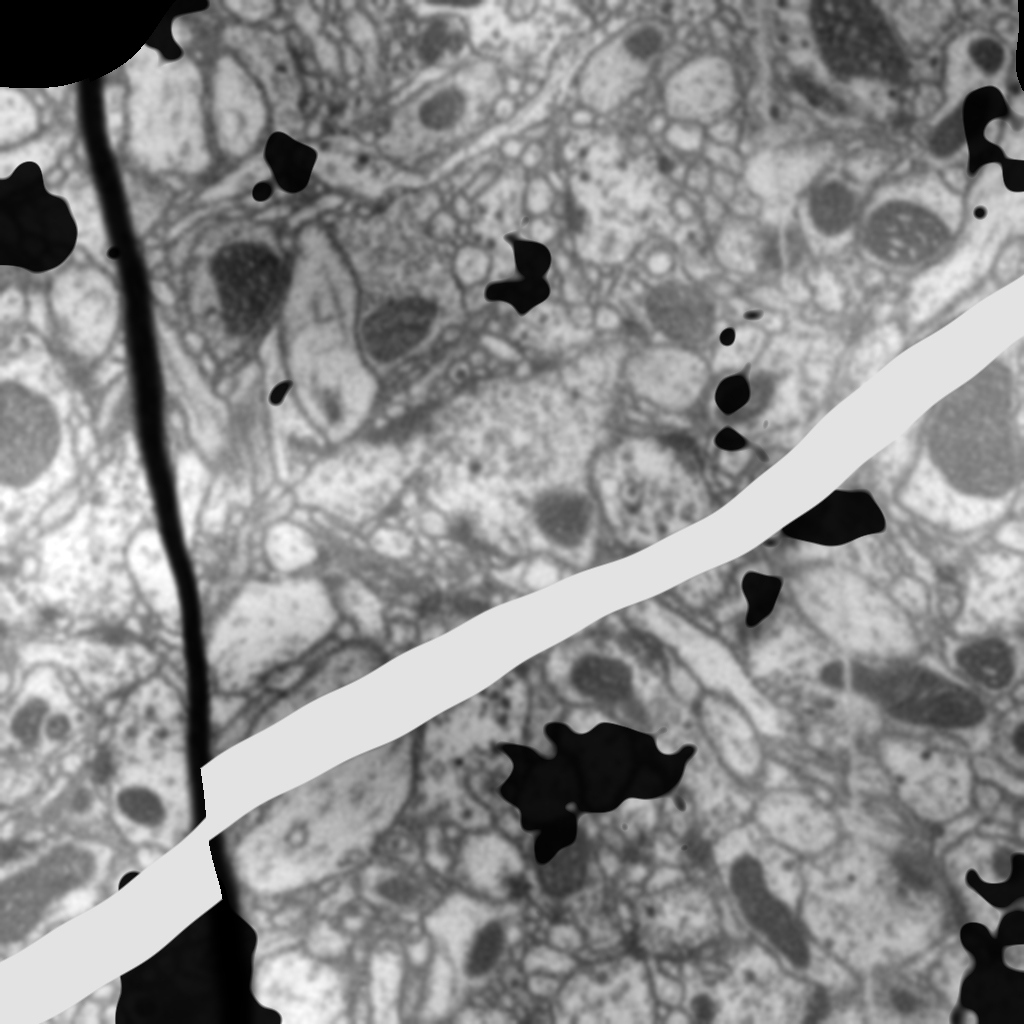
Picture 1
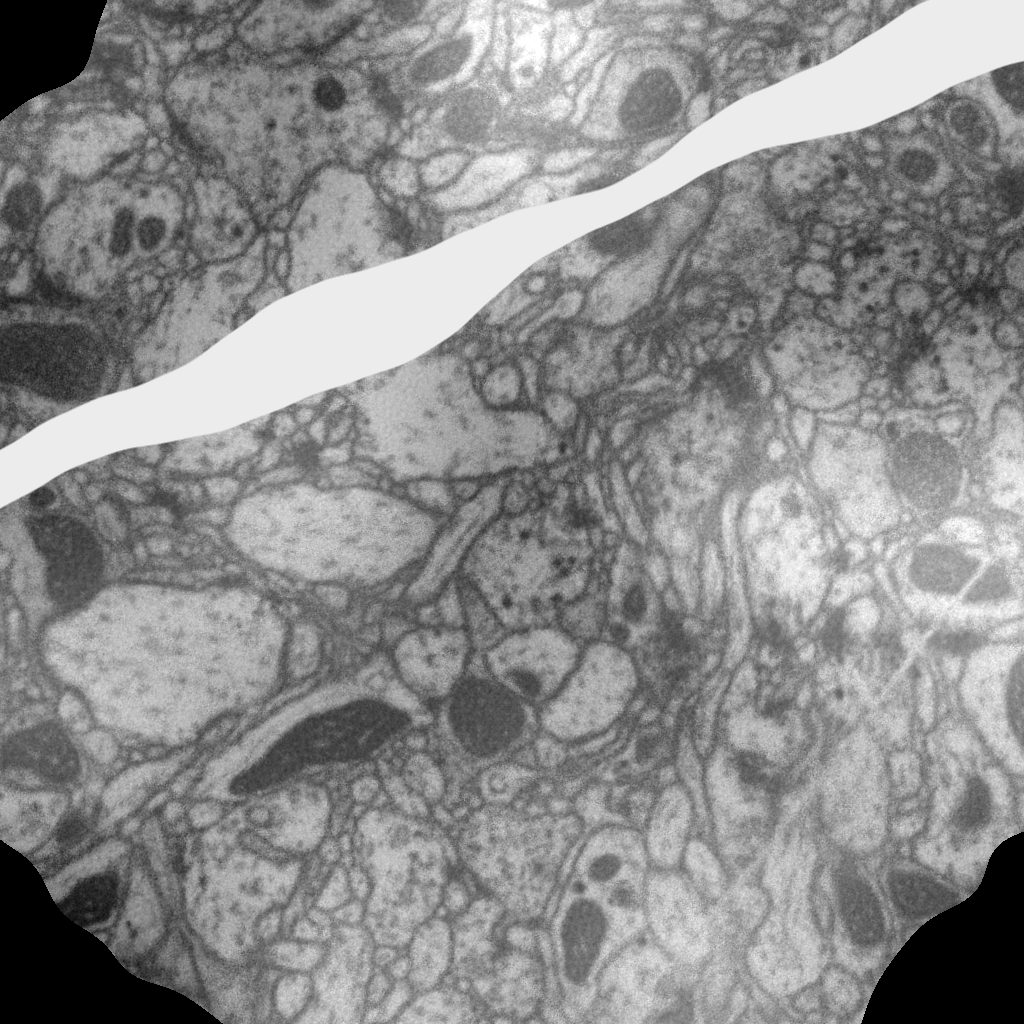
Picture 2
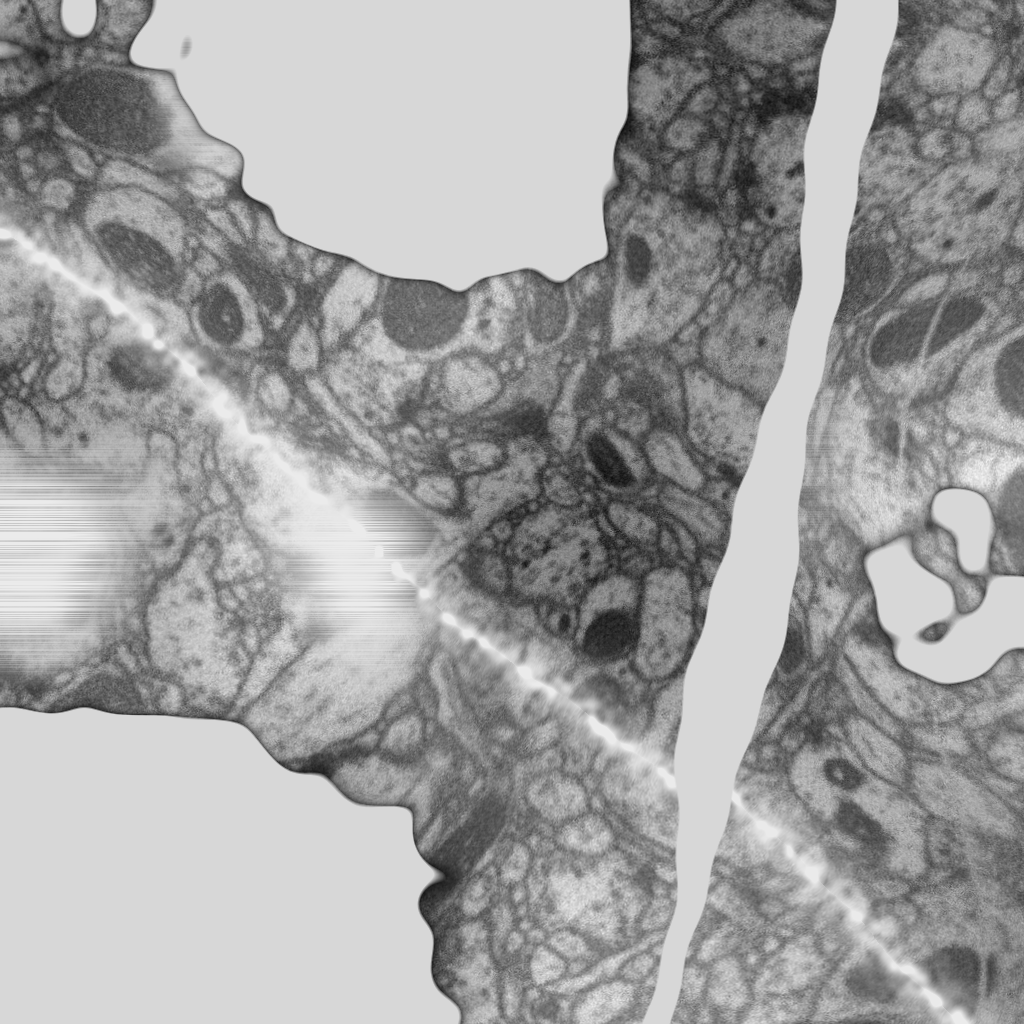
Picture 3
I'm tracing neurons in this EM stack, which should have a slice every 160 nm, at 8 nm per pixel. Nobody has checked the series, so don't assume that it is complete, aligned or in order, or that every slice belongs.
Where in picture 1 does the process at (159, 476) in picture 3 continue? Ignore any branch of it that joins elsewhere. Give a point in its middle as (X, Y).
(107, 662)

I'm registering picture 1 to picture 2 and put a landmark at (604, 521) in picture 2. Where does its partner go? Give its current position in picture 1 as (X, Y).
(480, 579)

